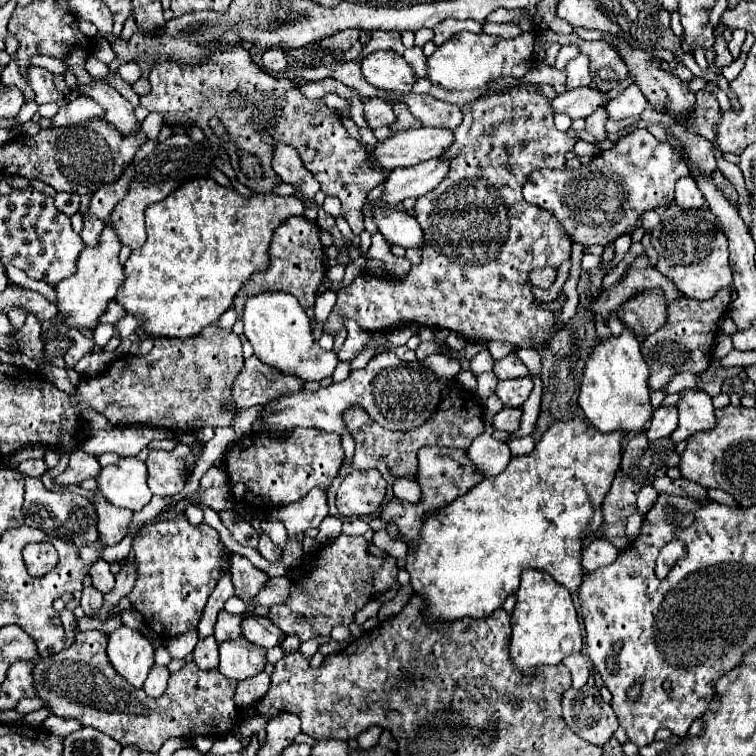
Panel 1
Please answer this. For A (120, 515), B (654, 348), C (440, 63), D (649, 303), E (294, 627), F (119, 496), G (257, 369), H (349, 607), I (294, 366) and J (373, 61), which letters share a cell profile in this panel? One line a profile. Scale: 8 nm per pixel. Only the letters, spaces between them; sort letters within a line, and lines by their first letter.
A
B
C
D
E H
F
G
I
J

